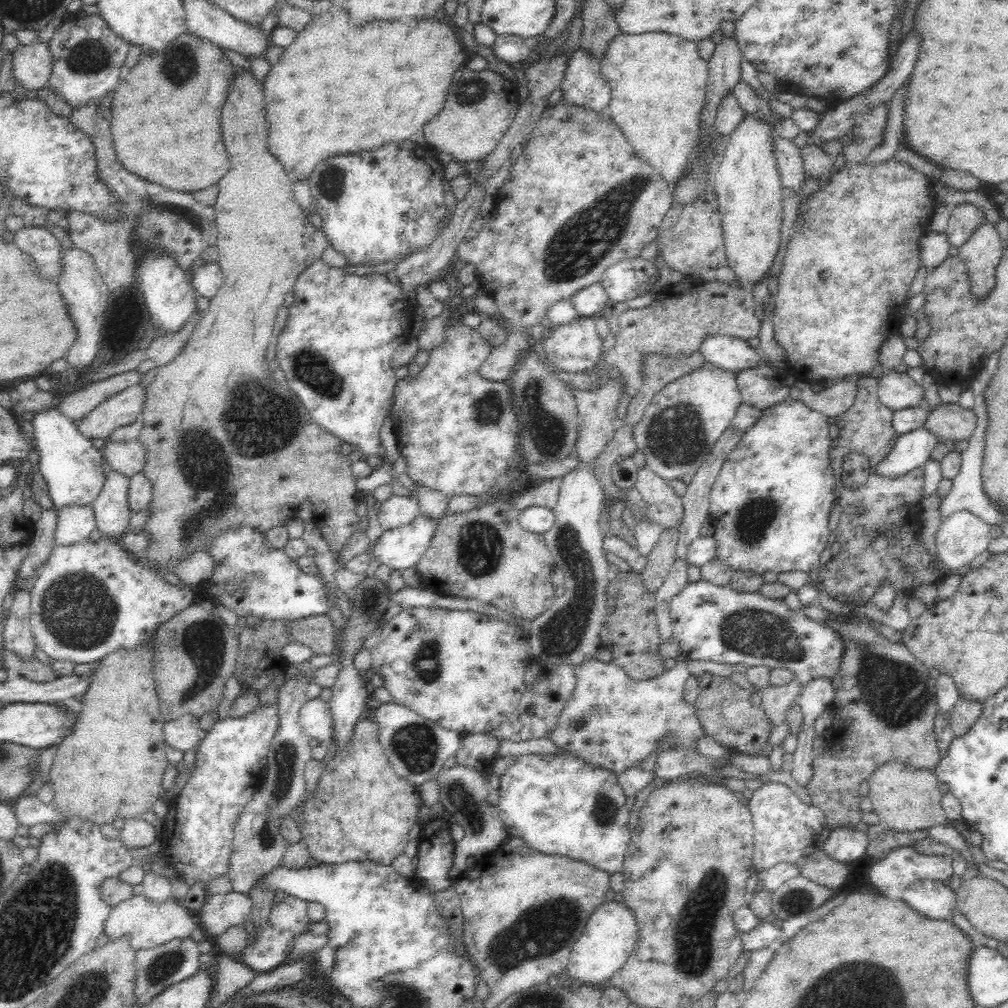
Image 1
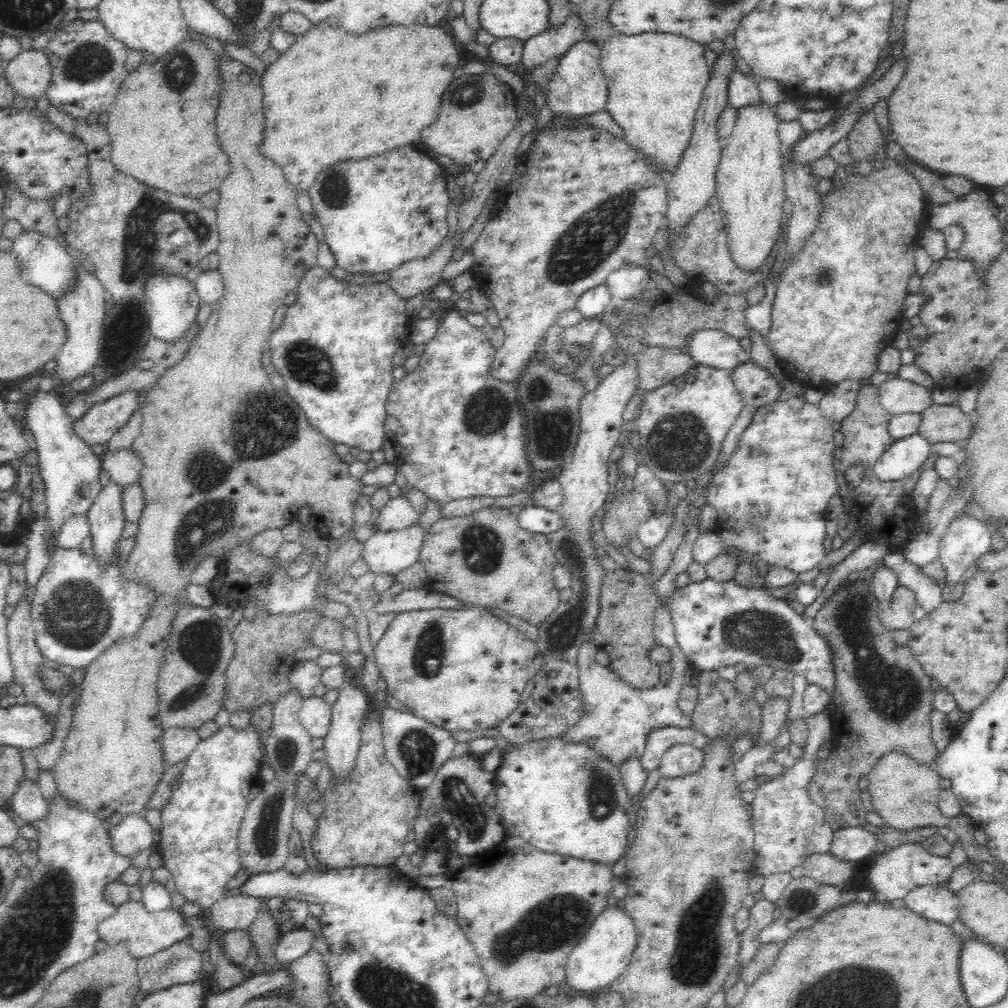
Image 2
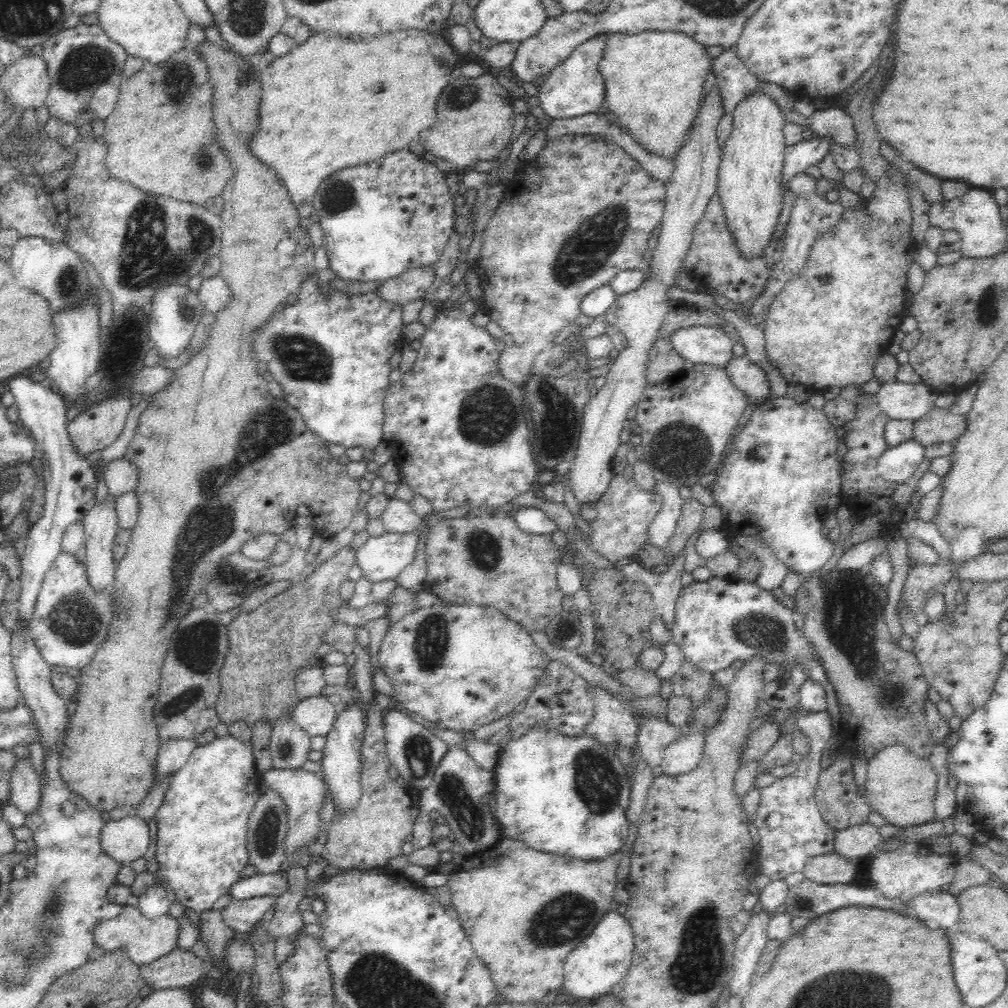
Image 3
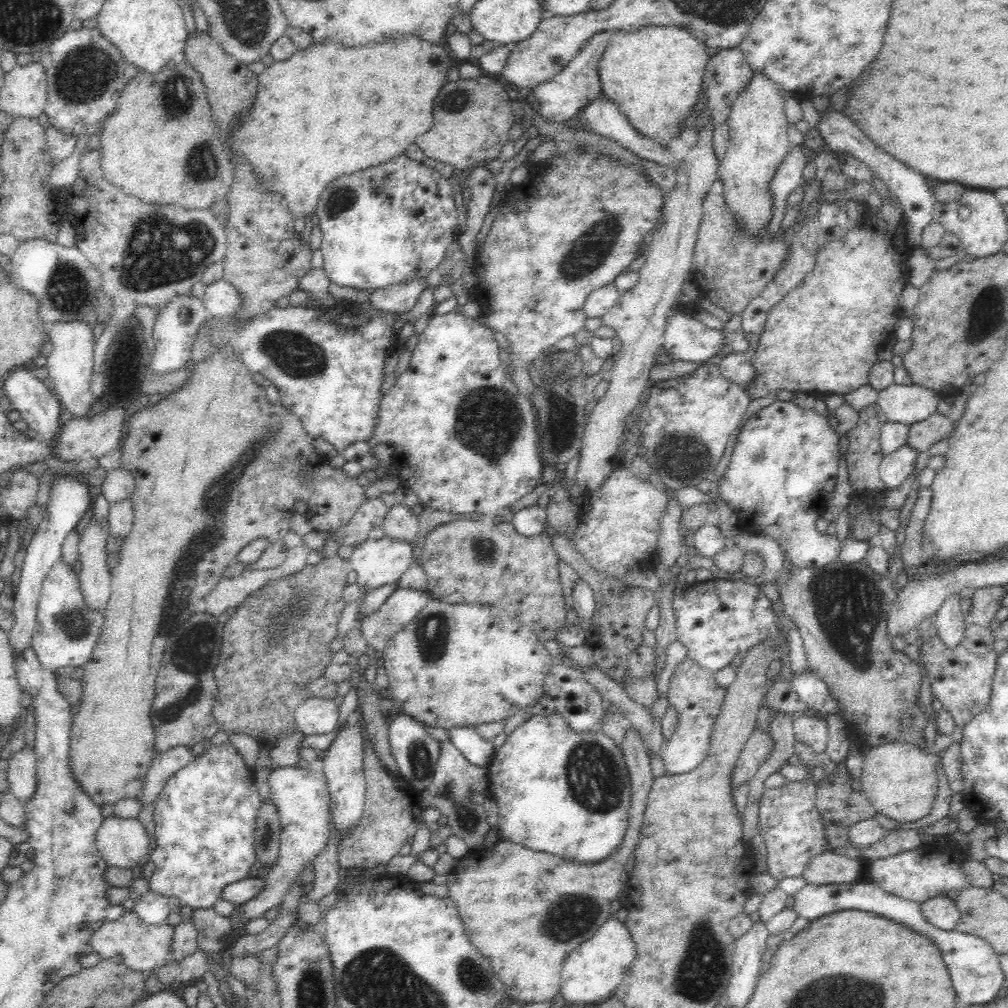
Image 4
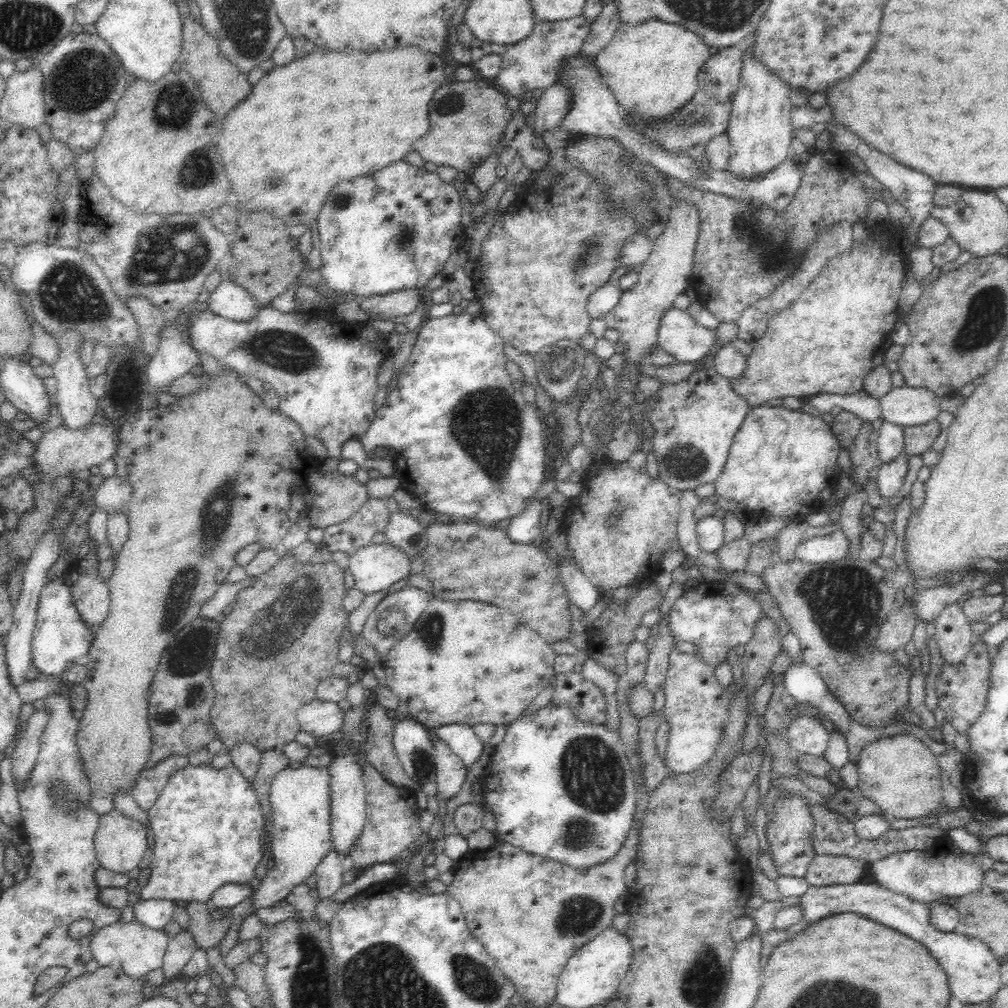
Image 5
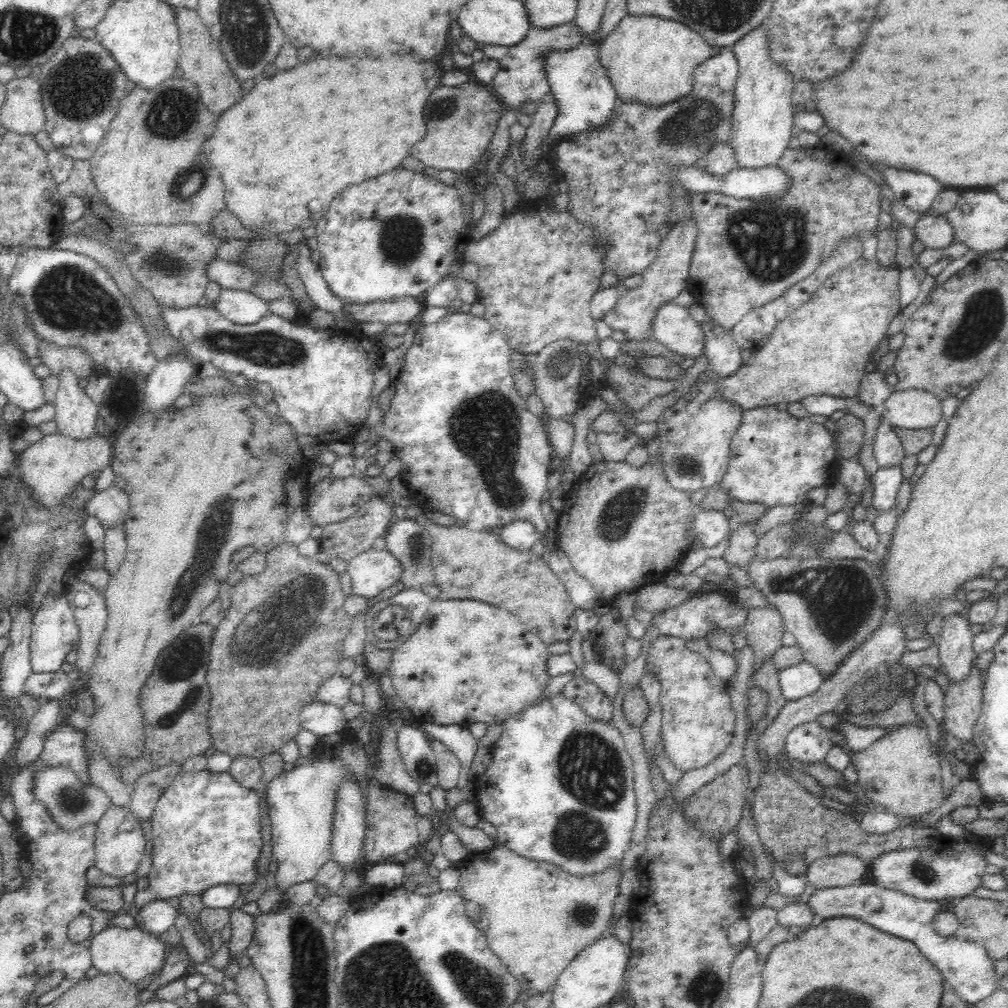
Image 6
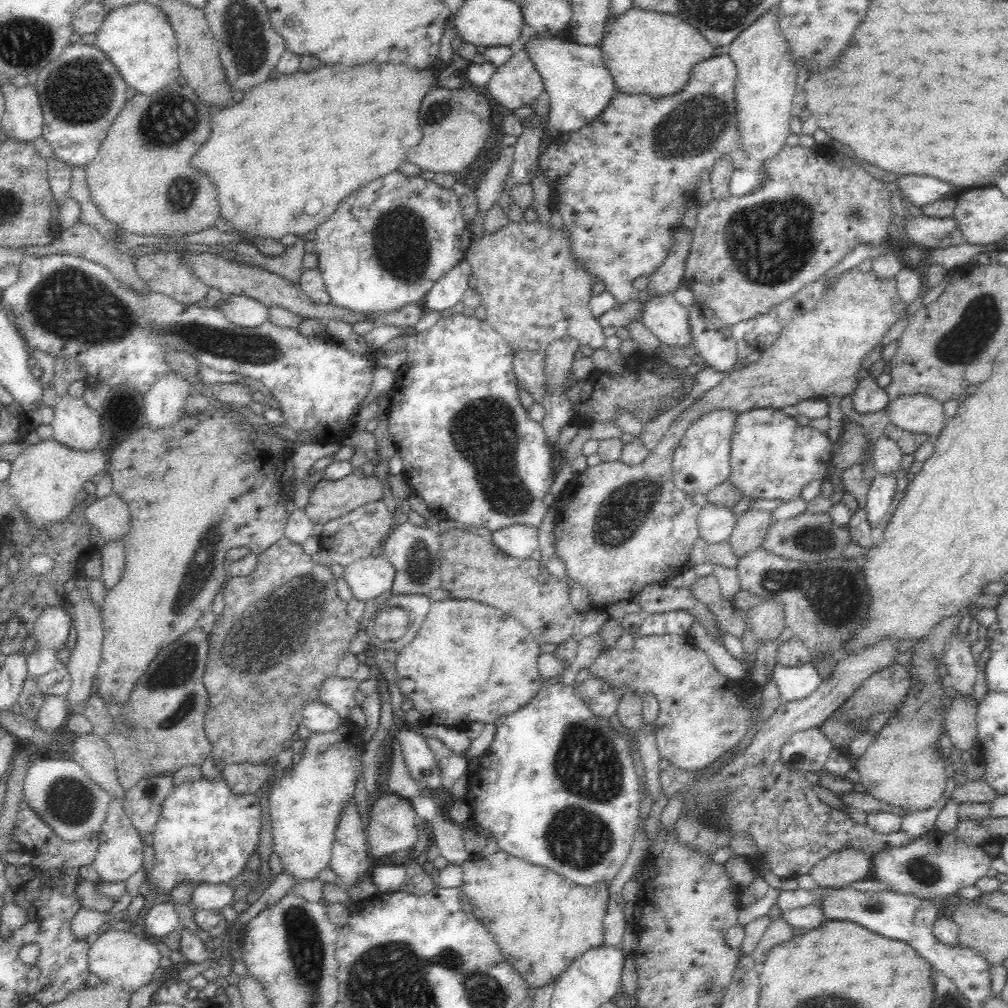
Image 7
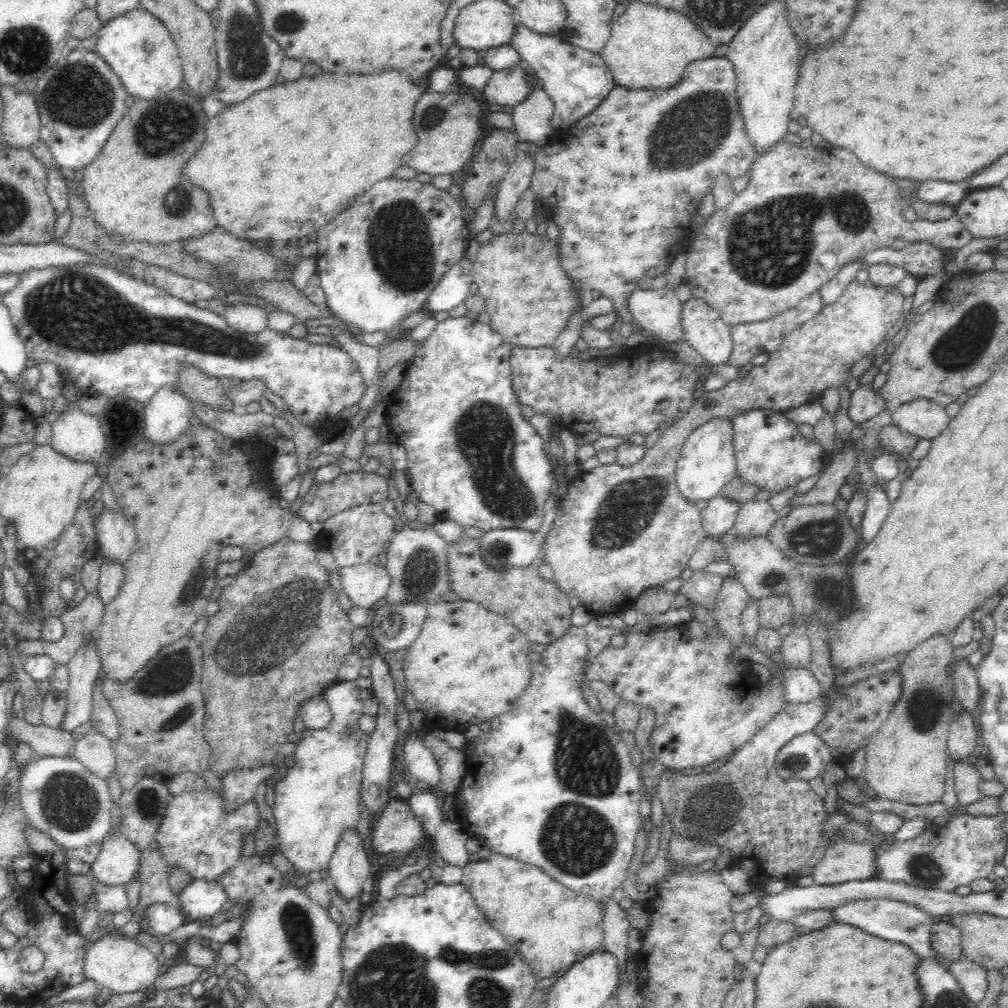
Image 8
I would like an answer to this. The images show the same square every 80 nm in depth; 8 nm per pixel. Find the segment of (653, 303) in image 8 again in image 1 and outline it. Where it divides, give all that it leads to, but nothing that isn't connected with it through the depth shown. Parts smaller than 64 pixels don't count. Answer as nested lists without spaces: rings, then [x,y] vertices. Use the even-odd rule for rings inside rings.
[[[718,333],[708,334],[697,352],[705,362],[733,373],[758,366],[763,361],[760,351],[750,348],[741,338]]]

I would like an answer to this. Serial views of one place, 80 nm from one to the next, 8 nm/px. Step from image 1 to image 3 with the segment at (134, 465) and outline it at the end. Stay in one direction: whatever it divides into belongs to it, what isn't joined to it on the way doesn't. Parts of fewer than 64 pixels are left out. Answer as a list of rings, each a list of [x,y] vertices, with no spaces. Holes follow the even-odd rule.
[[[124,458],[102,465],[102,476],[112,498],[135,491],[138,482],[136,467]]]

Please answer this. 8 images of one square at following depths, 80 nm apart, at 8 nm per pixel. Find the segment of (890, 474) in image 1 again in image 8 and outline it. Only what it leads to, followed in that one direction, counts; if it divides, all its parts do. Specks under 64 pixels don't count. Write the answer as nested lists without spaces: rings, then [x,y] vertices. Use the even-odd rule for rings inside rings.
[[[880,486],[868,487],[866,510],[860,522],[859,539],[862,539],[862,544],[870,542],[877,535],[886,517],[890,514],[890,508],[886,492]]]

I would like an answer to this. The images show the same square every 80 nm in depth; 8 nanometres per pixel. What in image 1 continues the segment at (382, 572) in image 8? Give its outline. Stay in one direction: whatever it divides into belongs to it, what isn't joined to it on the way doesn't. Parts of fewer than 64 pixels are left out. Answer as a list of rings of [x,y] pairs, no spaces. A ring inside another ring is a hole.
[[[419,514],[407,525],[392,530],[384,530],[375,541],[370,542],[367,553],[378,563],[378,566],[384,564],[384,566],[398,571],[410,568],[418,564],[424,550],[428,548],[430,538],[434,534],[434,528],[436,528],[436,520]]]

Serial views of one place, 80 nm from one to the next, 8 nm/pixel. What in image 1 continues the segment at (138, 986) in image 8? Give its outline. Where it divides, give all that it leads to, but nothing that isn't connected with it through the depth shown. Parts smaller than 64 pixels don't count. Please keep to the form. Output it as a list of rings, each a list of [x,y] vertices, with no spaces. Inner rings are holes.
[[[142,894],[127,898],[113,907],[111,915],[104,921],[102,930],[110,941],[117,941],[124,936],[130,937],[130,947],[134,951],[139,951],[166,944],[177,938],[186,938],[196,925],[197,919],[181,902],[170,898],[165,903],[154,905]]]

